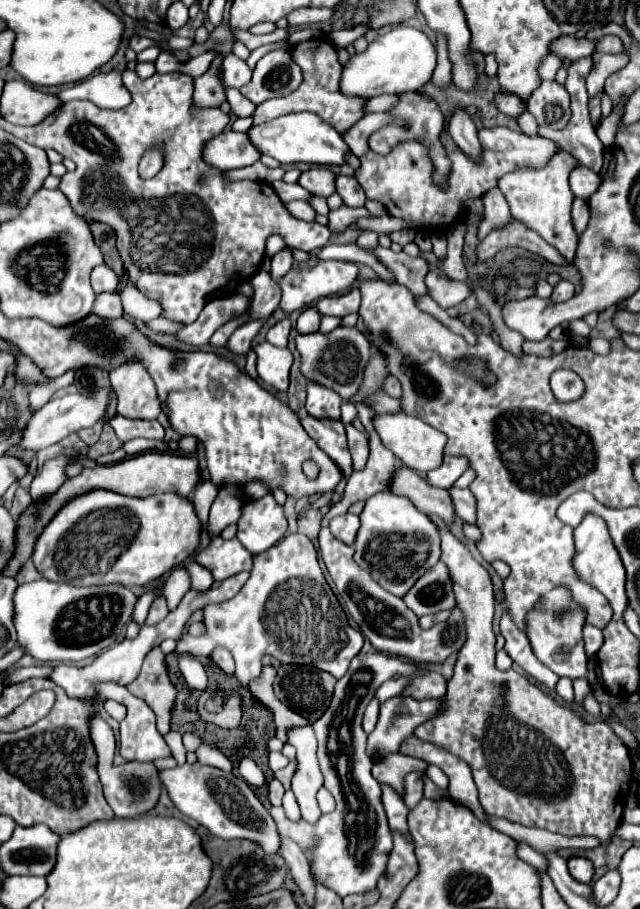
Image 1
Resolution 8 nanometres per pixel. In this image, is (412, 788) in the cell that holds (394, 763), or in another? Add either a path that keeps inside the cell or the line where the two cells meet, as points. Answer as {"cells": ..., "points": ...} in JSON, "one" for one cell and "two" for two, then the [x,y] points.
{"cells":"two","points":[[400,795],[402,794],[402,785],[404,784],[404,777],[407,774],[410,774],[411,772],[425,772]]}

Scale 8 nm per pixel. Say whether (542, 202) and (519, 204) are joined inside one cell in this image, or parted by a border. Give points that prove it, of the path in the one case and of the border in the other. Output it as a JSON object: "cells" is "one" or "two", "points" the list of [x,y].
{"cells":"one","points":[[530,205]]}

